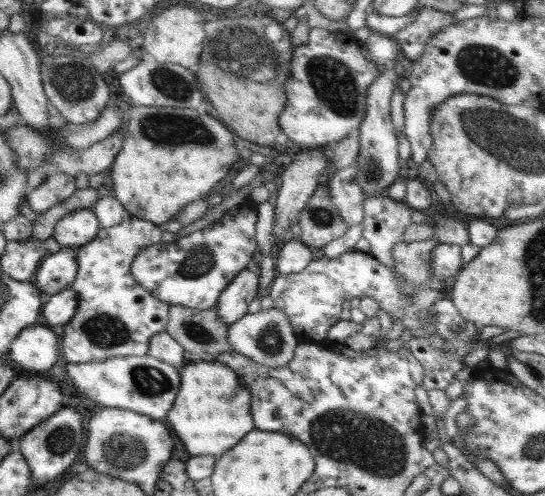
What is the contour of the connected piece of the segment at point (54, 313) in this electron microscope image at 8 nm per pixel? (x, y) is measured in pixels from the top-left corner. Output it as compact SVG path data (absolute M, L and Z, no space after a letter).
M71 289L45 297L41 309L41 320L51 329L63 327L77 310L77 294Z

